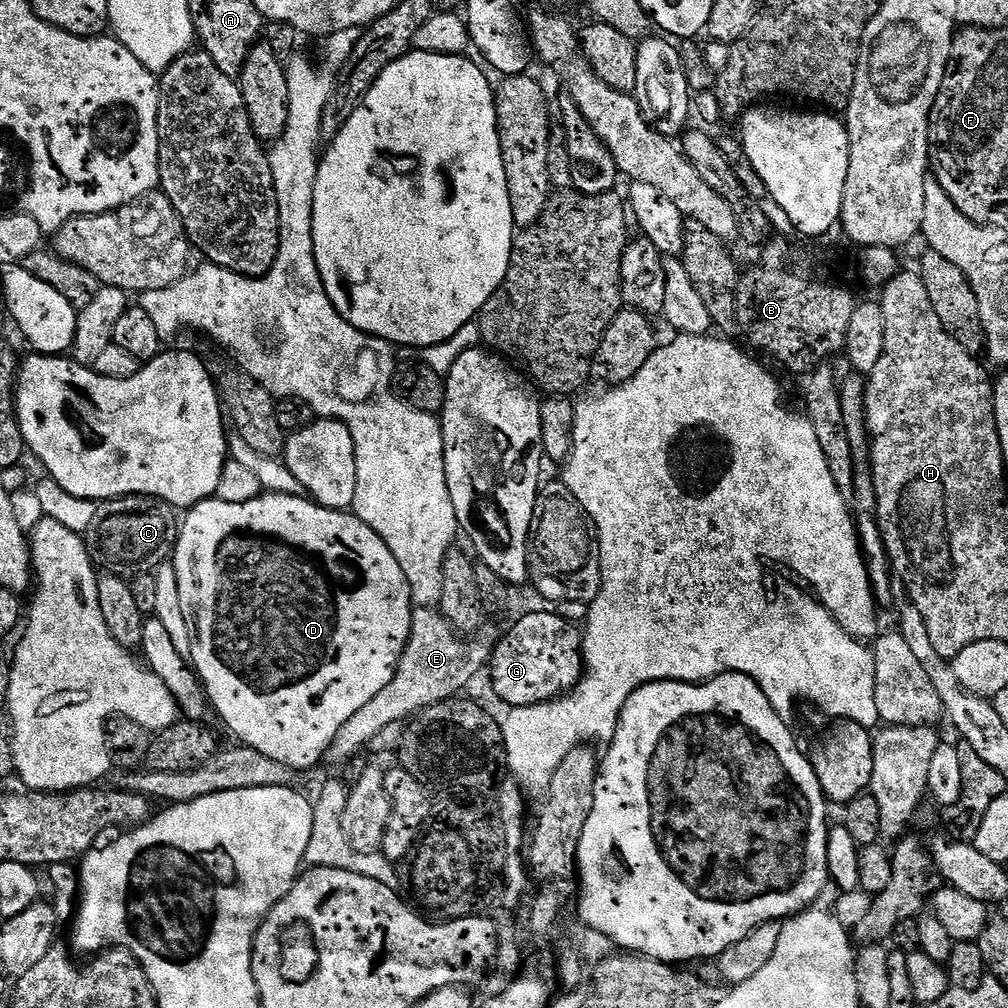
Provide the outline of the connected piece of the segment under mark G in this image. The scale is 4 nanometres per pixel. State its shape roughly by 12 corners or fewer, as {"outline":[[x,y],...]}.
{"outline":[[528,612],[490,661],[514,708],[572,691],[584,674],[575,623]]}

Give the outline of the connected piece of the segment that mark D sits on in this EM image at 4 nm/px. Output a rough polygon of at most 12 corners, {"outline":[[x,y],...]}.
{"outline":[[213,498],[178,598],[211,711],[300,774],[412,588],[351,511]]}

